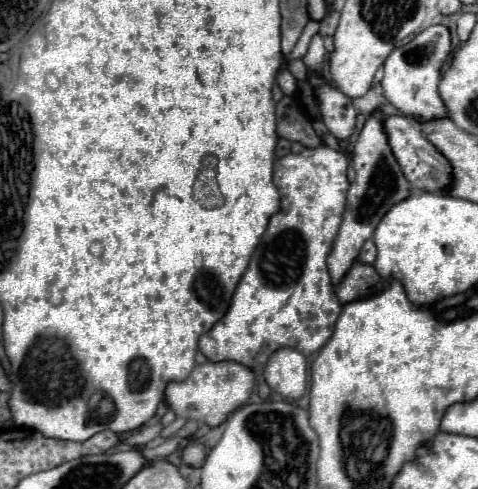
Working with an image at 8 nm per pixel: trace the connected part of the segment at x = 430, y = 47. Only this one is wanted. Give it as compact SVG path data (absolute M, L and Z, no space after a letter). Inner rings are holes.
M434 24L422 30L408 44L398 46L384 62L382 90L390 104L394 104L402 114L414 116L416 120L440 120L448 118L448 108L438 94L438 84L442 78L442 66L452 50L450 30L444 24Z

